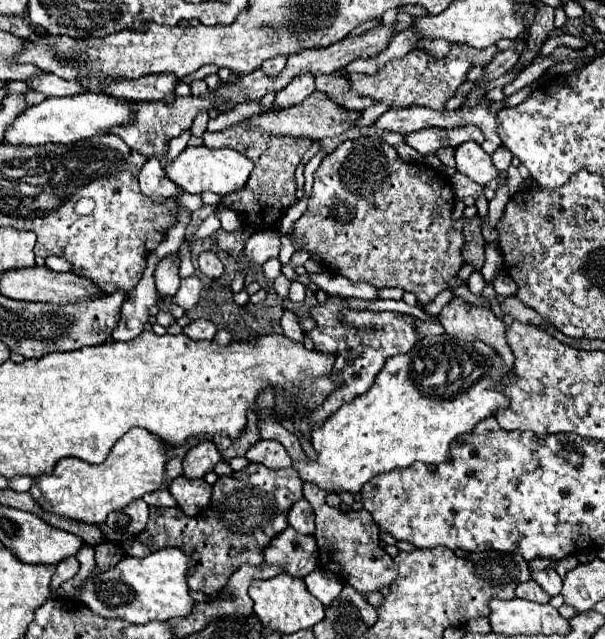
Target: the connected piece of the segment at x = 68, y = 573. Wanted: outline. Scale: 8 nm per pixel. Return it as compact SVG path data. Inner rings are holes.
M68 557L68 559L64 559L62 563L58 563L58 565L56 565L56 573L54 573L54 577L52 577L52 583L50 583L52 597L56 595L58 587L60 587L64 581L72 579L72 577L78 573L78 569L80 569L80 563L76 561L76 557Z

